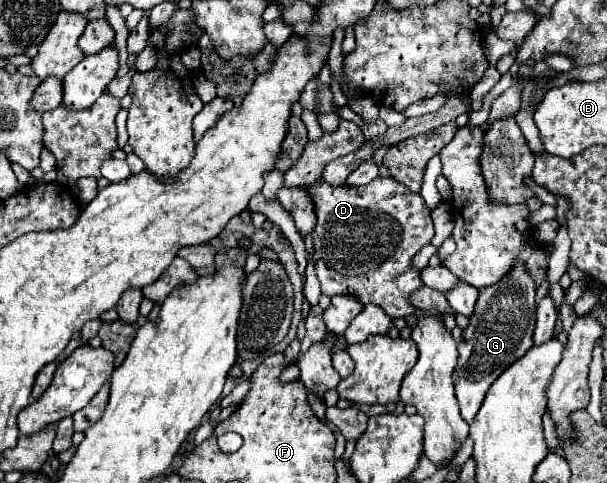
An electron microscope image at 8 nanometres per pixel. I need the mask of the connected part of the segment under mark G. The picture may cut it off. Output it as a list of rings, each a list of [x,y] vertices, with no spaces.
[[[522,261],[498,281],[498,285],[488,285],[480,291],[474,315],[468,327],[462,331],[462,341],[458,343],[458,365],[454,369],[456,397],[460,403],[460,413],[466,423],[476,417],[484,395],[492,381],[500,377],[514,361],[518,361],[534,343],[532,333],[536,325],[536,281],[526,273]]]

